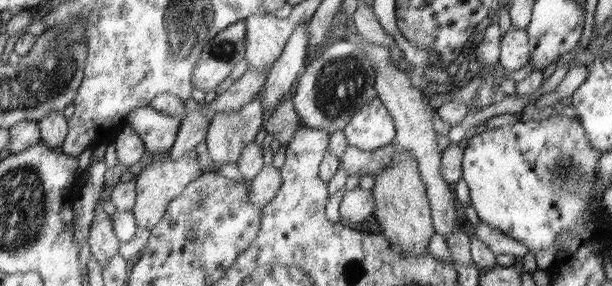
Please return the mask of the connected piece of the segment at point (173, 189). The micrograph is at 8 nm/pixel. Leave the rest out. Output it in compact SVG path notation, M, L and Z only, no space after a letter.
M165 152L156 157L147 157L132 173L135 174L136 180L136 203L132 213L138 226L150 231L160 224L170 202L179 197L184 189L204 172L199 167L197 155L194 153L183 155L181 158L170 158L170 152Z

